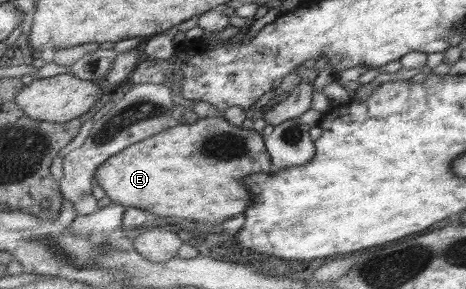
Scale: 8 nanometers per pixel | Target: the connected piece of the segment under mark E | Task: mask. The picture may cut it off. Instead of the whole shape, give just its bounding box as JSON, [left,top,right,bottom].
[93,116,271,223]

